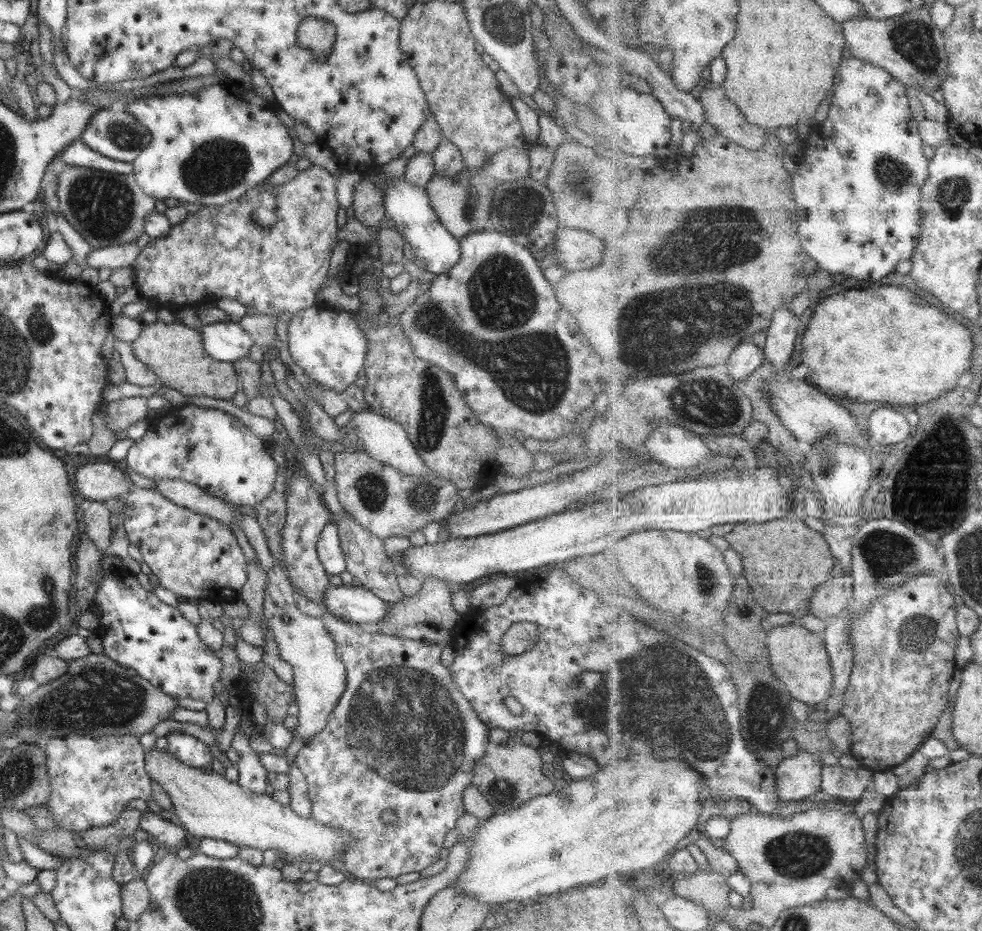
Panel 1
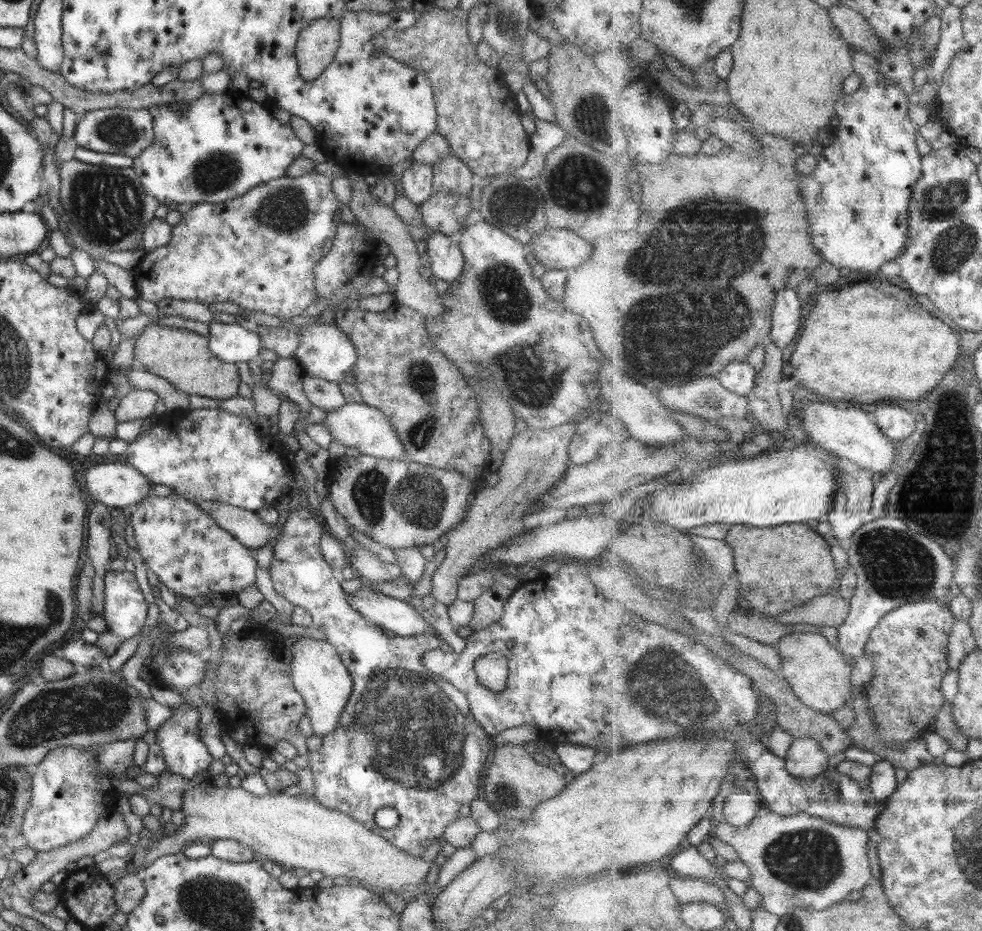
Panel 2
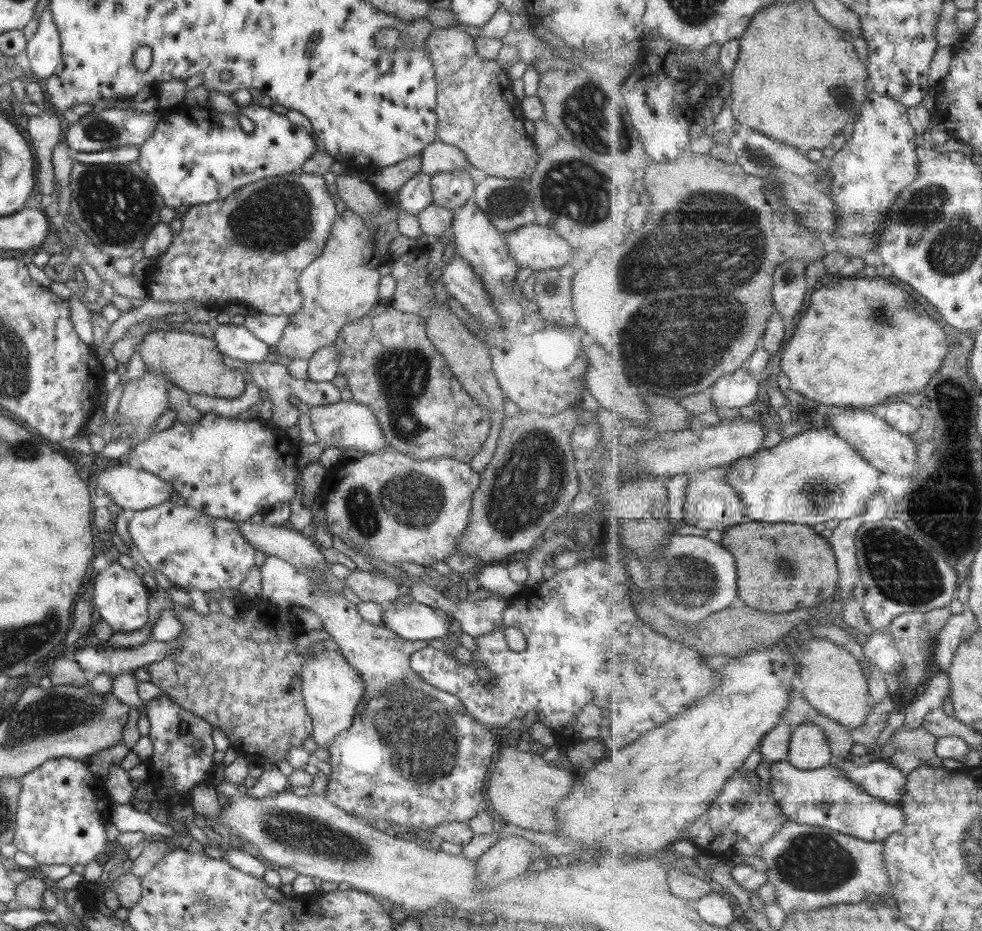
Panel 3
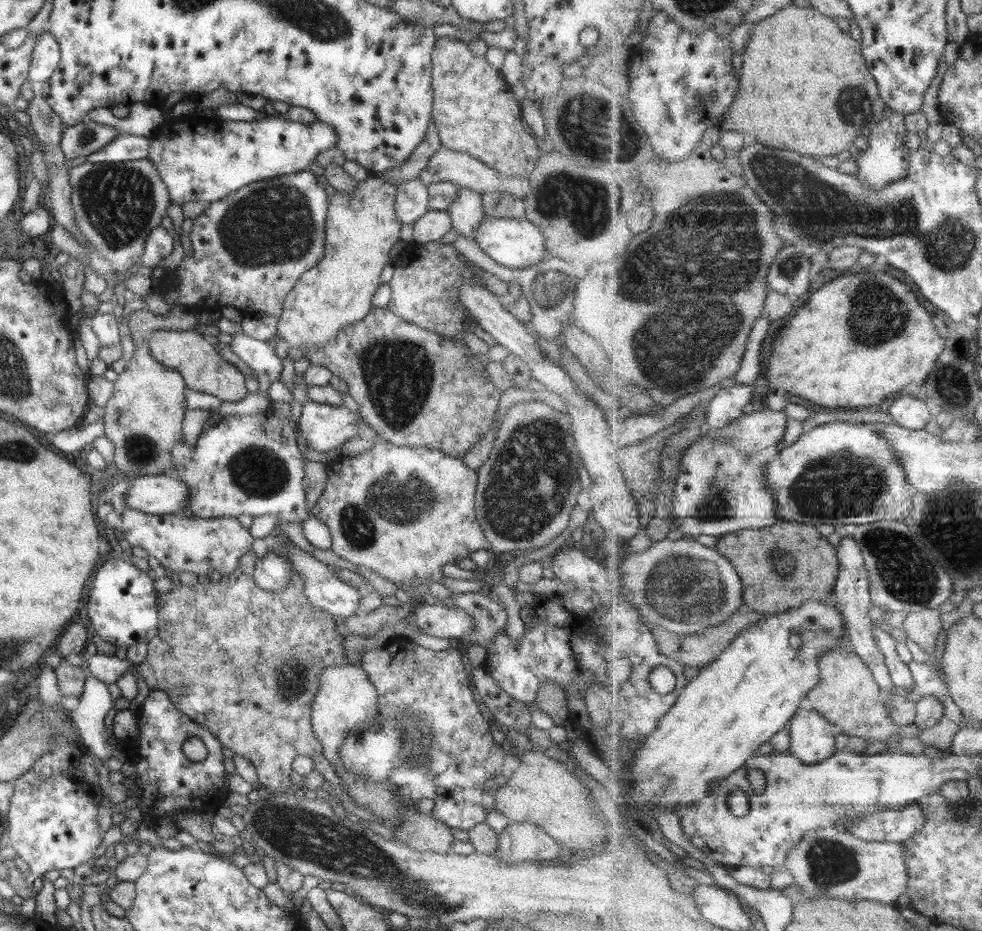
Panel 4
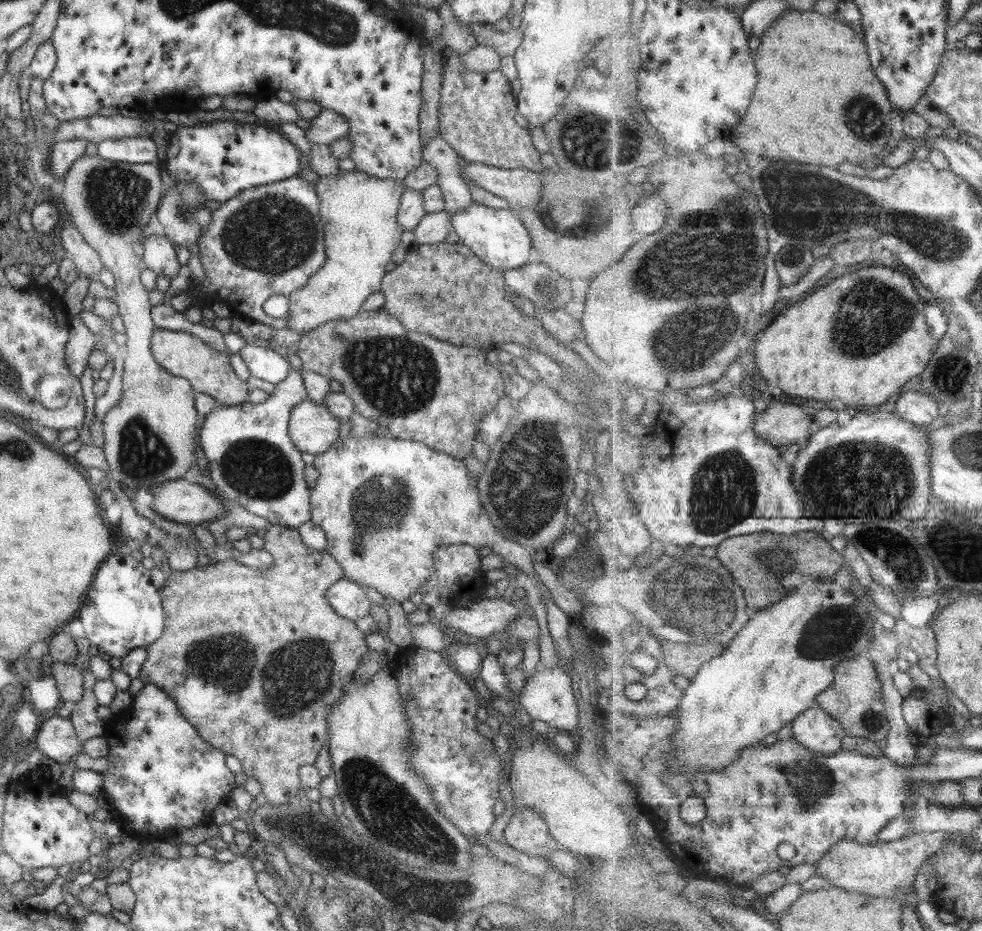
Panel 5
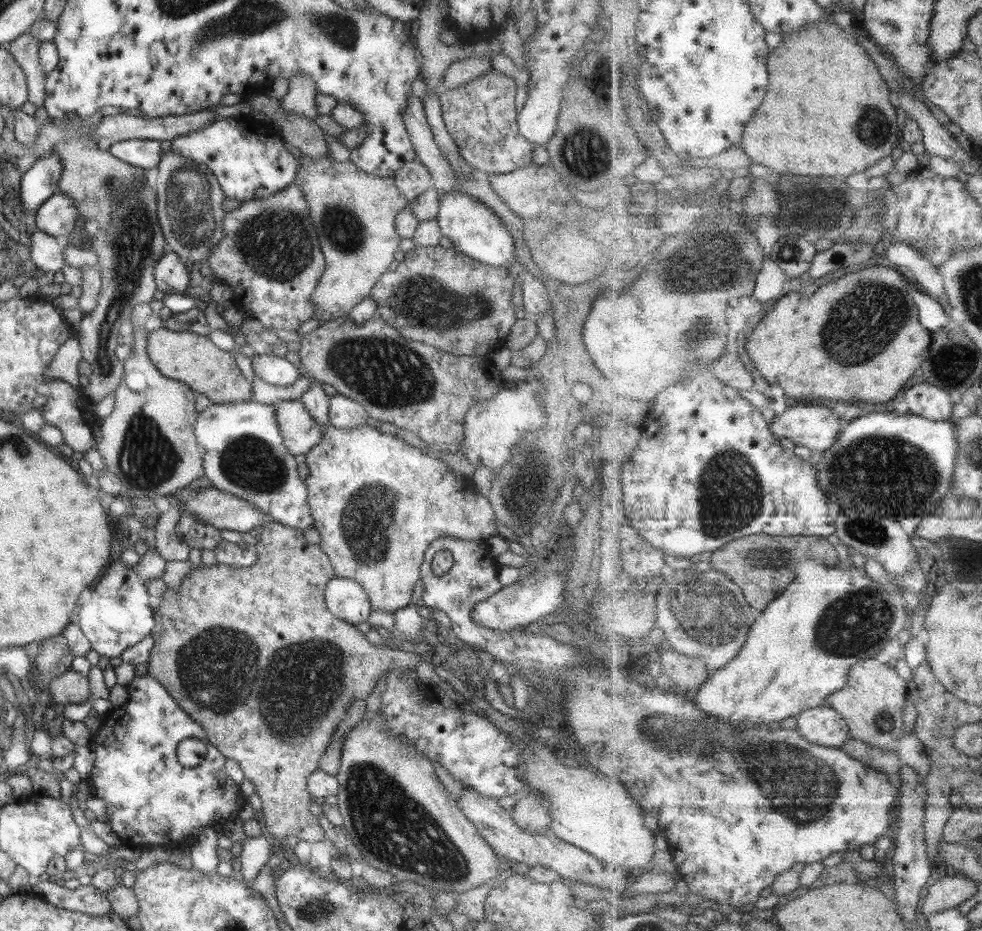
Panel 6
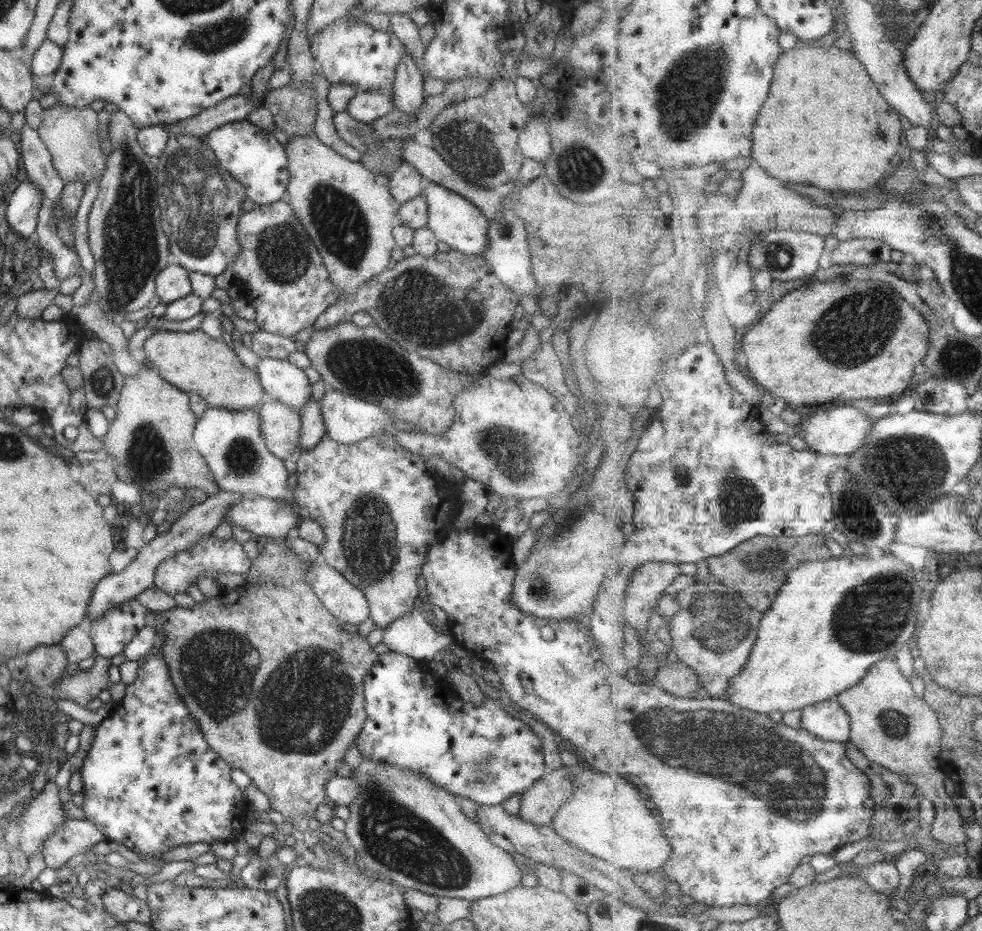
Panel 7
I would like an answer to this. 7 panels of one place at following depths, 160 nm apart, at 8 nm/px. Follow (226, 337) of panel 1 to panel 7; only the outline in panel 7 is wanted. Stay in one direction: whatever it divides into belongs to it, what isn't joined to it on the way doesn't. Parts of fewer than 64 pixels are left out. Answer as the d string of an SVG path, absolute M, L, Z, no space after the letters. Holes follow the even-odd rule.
M262 358L255 363L255 373L258 378L258 383L262 386L264 392L268 393L273 400L278 400L288 407L294 408L299 414L306 400L311 397L311 388L307 383L305 373L300 368L290 364L287 360Z

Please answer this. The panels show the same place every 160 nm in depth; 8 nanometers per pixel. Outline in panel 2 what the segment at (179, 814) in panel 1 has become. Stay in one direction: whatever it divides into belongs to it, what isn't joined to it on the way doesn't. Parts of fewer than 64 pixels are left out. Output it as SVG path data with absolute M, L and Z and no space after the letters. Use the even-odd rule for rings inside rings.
M212 784L208 787L203 788L201 785L196 787L189 787L182 790L181 793L181 813L183 814L183 823L181 825L181 830L186 836L188 842L204 842L207 840L218 841L219 839L231 839L240 842L242 845L249 847L256 855L257 858L261 860L267 860L286 868L304 868L305 870L318 870L324 876L336 877L344 876L349 878L357 878L357 880L363 880L370 886L376 886L378 891L381 893L383 891L395 891L399 892L401 895L412 898L416 894L421 893L418 887L424 883L423 877L429 872L430 863L423 861L421 856L409 856L400 850L397 850L394 846L391 846L384 838L369 832L365 829L363 825L353 821L351 817L347 817L335 810L329 810L324 806L321 806L312 796L305 798L304 796L294 795L289 796L283 792L269 793L265 795L254 795L249 791L243 790L241 787L230 787L229 785L223 787L214 787Z

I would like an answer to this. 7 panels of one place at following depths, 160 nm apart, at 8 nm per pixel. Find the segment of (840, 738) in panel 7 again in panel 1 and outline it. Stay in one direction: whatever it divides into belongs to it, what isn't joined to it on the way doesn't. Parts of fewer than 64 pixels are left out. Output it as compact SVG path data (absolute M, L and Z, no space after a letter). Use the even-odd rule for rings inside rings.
M799 751L781 761L775 771L781 800L803 800L822 790L821 759L808 751Z

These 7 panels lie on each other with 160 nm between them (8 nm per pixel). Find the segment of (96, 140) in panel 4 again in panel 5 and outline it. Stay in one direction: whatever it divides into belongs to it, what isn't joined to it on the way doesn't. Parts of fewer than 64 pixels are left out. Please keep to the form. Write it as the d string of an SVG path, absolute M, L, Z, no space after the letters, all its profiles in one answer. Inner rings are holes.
M71 139L54 142L50 146L49 166L45 170L46 176L55 180L62 180L71 163L84 155L88 140Z

